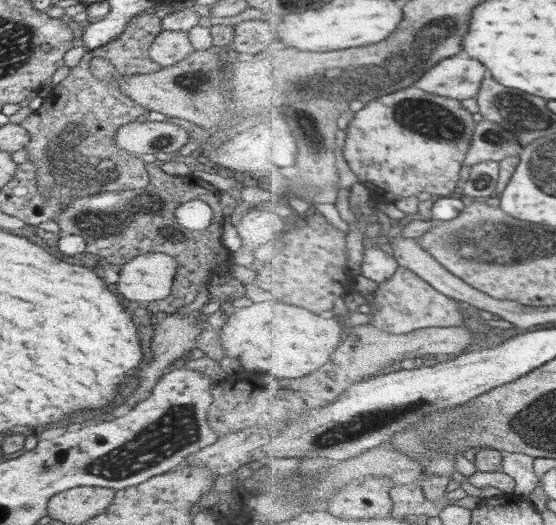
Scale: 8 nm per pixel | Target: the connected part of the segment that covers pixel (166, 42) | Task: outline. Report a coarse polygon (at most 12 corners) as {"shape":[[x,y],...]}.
{"shape":[[161,30],[148,57],[162,68],[193,50],[186,32]]}

